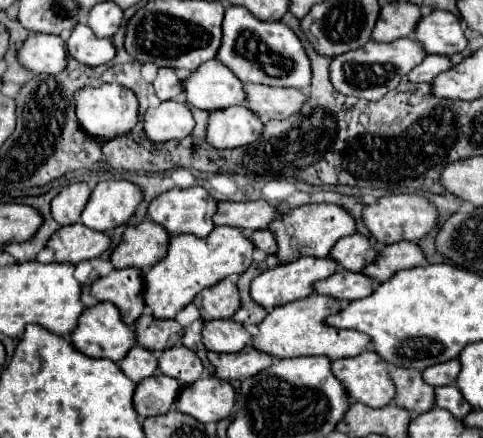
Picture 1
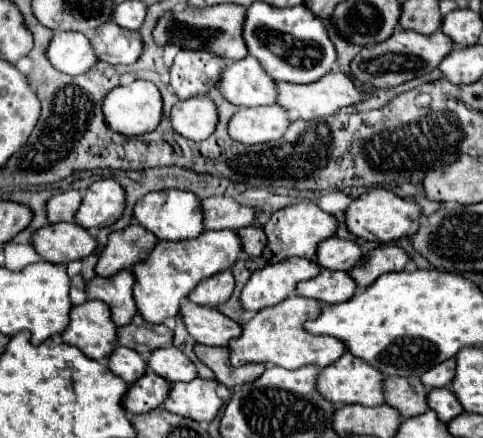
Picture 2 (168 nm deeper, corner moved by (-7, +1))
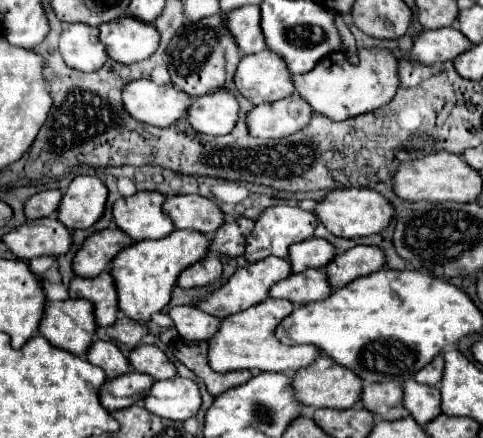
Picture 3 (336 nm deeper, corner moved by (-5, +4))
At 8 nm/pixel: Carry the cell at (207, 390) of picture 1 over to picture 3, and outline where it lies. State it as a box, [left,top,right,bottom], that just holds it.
[143,378,201,420]

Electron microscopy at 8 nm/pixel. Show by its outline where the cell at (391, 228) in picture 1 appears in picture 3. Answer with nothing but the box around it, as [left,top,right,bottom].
[315,188,395,238]

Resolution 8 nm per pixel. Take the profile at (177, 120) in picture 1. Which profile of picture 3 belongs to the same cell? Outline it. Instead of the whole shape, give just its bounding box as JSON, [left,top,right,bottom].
[187,90,239,136]

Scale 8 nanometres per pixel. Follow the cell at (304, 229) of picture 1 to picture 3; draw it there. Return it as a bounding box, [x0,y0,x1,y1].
[245,206,317,262]

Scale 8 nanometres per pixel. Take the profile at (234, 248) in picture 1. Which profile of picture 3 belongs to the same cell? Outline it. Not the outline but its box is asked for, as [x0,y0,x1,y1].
[111,230,211,322]

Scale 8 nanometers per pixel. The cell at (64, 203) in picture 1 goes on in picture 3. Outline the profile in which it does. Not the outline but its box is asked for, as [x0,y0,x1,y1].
[25,190,63,220]

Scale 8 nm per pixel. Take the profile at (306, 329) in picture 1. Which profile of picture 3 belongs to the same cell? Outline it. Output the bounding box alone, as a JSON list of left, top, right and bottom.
[209,298,321,374]

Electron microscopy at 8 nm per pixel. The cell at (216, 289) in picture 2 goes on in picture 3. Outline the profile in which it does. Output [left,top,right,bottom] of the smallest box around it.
[177,256,223,288]

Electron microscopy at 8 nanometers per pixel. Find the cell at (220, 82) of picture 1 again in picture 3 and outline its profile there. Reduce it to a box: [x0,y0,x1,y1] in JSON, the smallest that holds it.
[233,50,293,104]

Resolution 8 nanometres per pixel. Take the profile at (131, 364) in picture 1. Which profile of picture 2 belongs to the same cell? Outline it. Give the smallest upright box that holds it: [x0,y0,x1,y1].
[107,347,147,383]

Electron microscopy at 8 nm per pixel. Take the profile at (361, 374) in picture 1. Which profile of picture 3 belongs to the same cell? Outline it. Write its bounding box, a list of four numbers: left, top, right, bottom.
[293,356,363,408]

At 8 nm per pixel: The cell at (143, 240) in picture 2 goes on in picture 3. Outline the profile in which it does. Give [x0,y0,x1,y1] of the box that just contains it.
[73,226,133,278]

